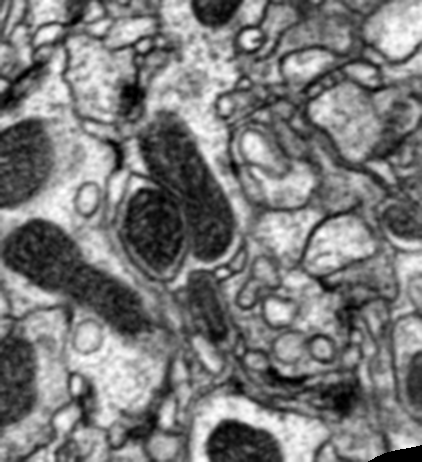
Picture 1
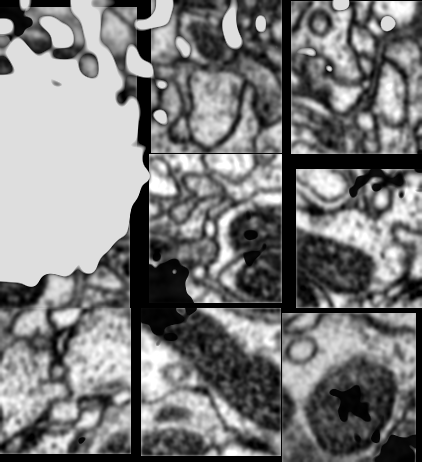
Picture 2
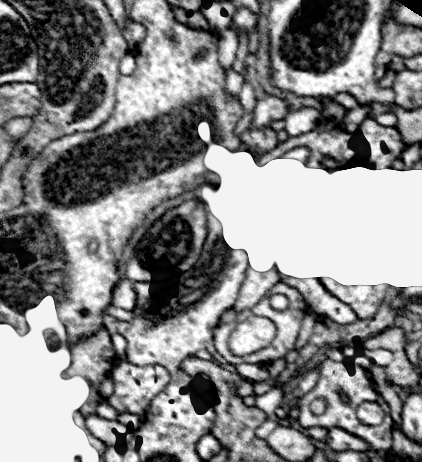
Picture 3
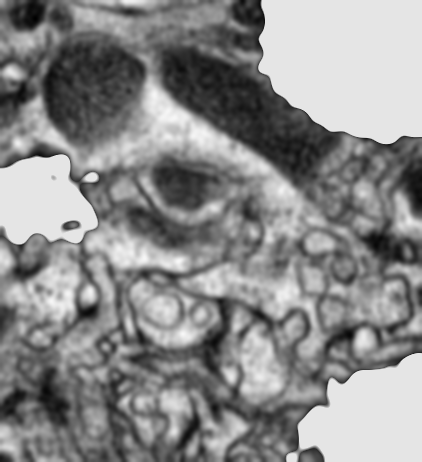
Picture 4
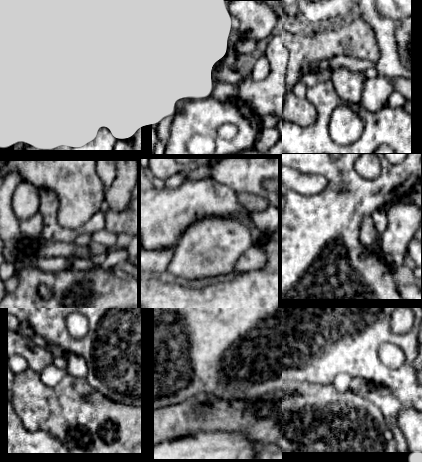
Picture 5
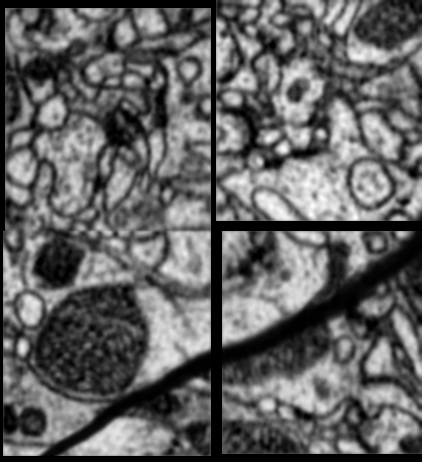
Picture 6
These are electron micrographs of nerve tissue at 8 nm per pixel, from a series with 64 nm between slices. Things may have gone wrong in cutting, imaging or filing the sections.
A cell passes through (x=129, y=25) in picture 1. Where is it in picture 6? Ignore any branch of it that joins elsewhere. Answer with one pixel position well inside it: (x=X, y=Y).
(x=21, y=167)

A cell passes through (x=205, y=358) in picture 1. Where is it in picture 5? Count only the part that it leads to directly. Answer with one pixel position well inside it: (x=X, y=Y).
(x=403, y=220)

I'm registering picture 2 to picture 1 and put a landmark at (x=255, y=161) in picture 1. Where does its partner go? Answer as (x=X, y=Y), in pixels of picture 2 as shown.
(x=315, y=188)

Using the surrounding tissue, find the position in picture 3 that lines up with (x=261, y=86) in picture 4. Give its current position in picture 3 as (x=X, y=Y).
(x=128, y=124)

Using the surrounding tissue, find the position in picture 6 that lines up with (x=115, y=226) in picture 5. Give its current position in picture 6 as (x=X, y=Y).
(x=106, y=223)

